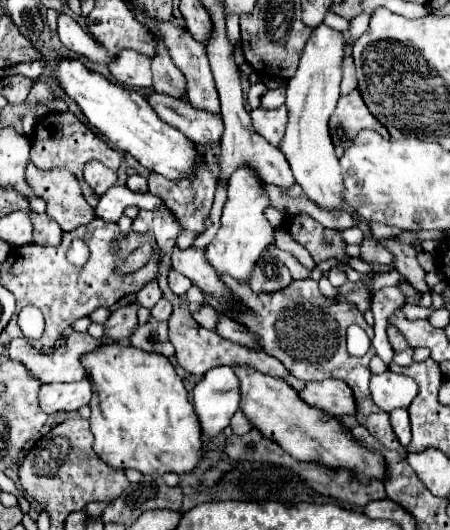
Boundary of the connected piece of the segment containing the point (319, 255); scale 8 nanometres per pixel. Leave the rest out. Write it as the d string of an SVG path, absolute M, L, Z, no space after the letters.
M290 214L284 218L284 228L292 234L296 242L300 242L314 258L314 262L322 260L342 260L348 262L350 256L346 254L346 242L340 238L340 230L330 230L318 224L308 214Z

